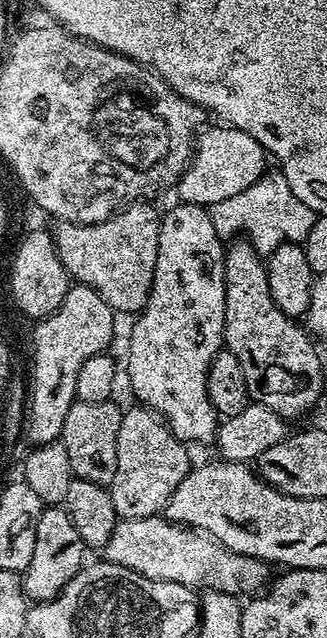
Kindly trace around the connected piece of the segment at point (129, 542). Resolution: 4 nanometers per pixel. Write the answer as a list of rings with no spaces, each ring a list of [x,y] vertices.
[[[163,516],[117,521],[102,554],[107,561],[136,570],[142,576],[159,582],[177,582],[189,588],[204,586],[233,596],[239,595],[239,590],[247,596],[255,595],[263,591],[269,581],[269,563],[228,550],[215,538],[199,530],[173,524]]]

